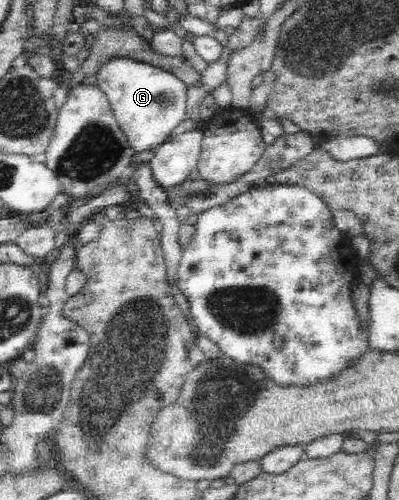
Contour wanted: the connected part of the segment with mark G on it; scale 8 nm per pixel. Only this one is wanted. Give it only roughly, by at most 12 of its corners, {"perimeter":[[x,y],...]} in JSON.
{"perimeter":[[114,55],[96,70],[136,153],[185,118],[188,85]]}

